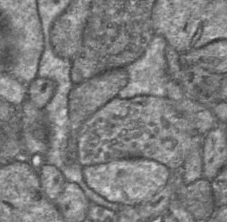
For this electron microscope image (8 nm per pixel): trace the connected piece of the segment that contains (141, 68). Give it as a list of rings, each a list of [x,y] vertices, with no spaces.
[[[154,34],[145,52],[125,66],[128,83],[117,97],[130,99],[139,95],[167,96],[169,80],[168,64],[165,57],[167,42],[164,37]]]

